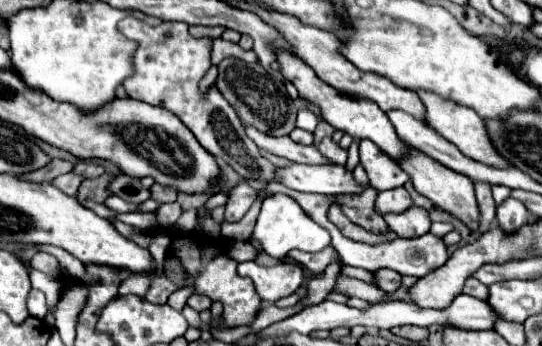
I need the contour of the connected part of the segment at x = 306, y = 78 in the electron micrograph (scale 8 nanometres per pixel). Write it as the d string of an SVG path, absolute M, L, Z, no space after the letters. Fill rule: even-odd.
M276 50L276 60L280 64L282 76L296 86L300 98L304 98L308 102L314 102L316 106L322 108L322 116L330 126L350 134L352 138L368 138L368 140L372 140L380 150L384 150L394 160L398 160L400 154L406 154L404 152L406 144L400 142L392 122L388 122L388 116L374 102L368 102L366 98L352 98L350 94L340 94L338 90L332 90L332 86L328 86L326 82L316 78L314 70L306 62L296 58L296 54L292 54L288 50Z

